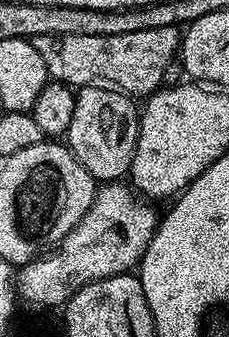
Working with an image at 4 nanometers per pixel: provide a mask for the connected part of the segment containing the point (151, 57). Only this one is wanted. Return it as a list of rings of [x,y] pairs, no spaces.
[[[158,26],[154,30],[134,30],[126,34],[110,34],[95,36],[94,34],[66,34],[51,36],[42,34],[31,37],[34,50],[42,54],[42,62],[46,62],[48,75],[55,83],[67,84],[73,89],[109,88],[115,92],[123,92],[133,98],[147,98],[165,83],[164,75],[168,72],[172,60],[177,59],[182,39],[181,29],[177,26]]]

